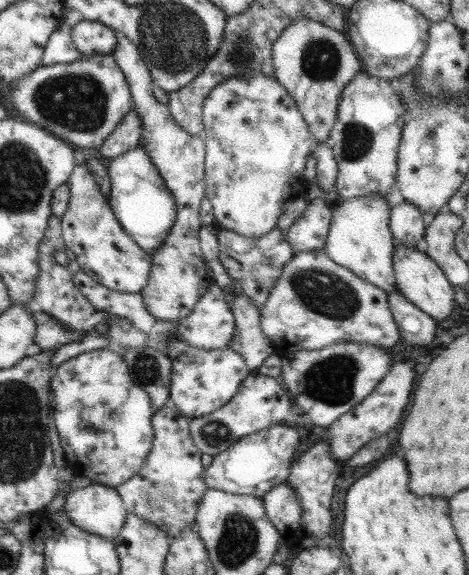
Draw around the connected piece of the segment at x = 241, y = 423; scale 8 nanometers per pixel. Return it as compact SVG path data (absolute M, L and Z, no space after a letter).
M250 372L242 381L237 394L227 404L206 416L190 420L190 436L193 444L202 454L213 457L229 449L241 438L259 432L279 423L305 428L297 413L293 412L290 394L279 378Z

